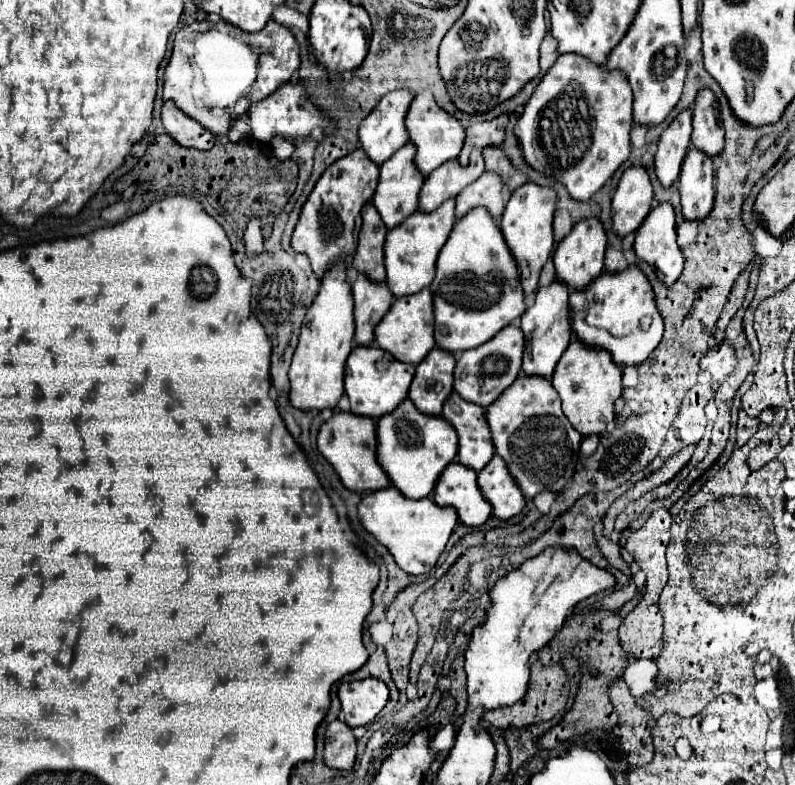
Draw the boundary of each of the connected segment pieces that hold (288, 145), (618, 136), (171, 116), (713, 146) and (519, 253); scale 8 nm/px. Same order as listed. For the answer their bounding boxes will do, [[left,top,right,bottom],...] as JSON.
[[272,136,294,160],[514,54,632,200],[162,102,216,150],[692,88,724,156],[500,182,556,294]]

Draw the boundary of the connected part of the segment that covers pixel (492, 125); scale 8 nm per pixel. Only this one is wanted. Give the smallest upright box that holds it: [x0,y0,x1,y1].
[460,116,504,164]

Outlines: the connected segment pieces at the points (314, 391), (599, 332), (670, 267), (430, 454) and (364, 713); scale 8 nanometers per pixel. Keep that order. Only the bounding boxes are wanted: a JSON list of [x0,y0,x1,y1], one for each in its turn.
[[290,264,354,410],[570,266,664,366],[634,202,682,284],[378,398,458,500],[338,678,388,726]]

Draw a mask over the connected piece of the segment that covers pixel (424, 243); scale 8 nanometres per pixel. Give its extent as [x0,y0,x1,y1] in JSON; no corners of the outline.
[384,198,456,296]

